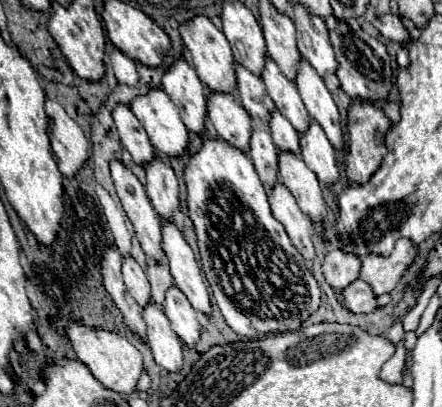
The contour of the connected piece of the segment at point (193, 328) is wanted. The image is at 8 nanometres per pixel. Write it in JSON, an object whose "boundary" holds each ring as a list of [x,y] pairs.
{"boundary":[[[168,289],[164,301],[164,313],[172,325],[172,331],[186,347],[194,347],[200,339],[200,323],[190,301],[180,289]]]}

